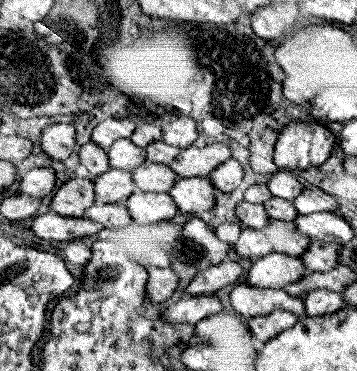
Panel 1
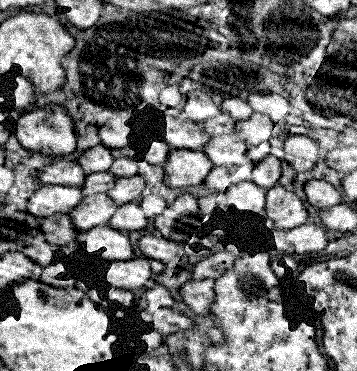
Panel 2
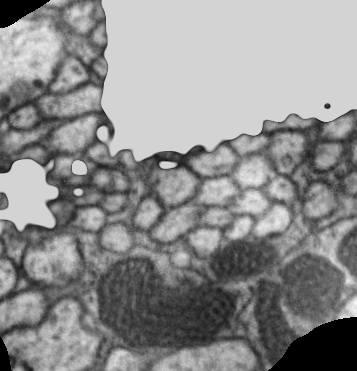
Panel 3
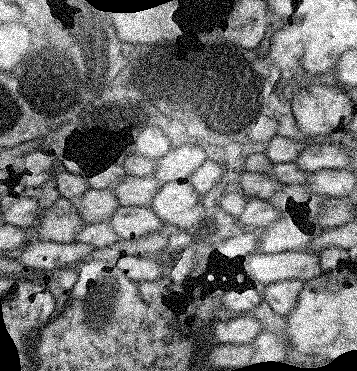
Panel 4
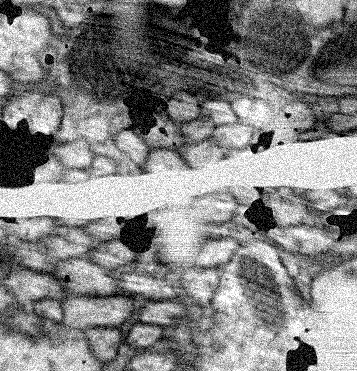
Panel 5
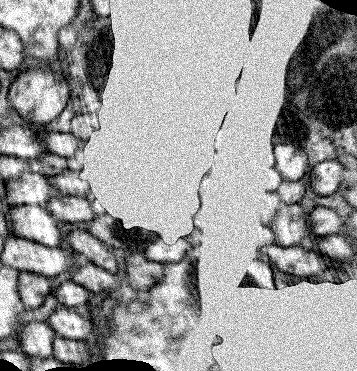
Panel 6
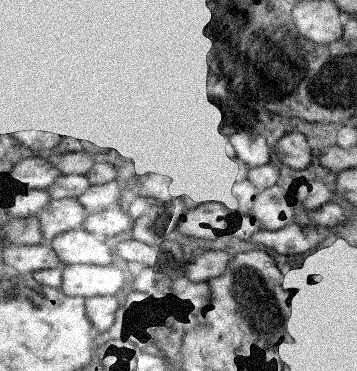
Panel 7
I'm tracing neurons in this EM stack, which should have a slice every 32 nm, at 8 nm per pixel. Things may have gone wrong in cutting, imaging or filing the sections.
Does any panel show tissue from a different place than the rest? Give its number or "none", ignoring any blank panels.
none

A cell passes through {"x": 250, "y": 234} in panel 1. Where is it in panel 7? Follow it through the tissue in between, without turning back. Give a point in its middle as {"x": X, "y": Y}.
{"x": 99, "y": 225}

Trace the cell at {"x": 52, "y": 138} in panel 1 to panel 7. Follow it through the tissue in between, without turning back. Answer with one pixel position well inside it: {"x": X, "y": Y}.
{"x": 292, "y": 150}

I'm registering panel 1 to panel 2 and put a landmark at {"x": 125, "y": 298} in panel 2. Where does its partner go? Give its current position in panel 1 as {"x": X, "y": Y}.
{"x": 258, "y": 325}

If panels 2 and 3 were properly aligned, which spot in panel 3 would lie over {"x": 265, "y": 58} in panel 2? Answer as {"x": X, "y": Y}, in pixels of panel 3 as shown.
{"x": 283, "y": 269}

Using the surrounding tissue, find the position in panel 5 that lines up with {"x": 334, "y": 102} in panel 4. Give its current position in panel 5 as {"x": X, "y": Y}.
{"x": 19, "y": 110}

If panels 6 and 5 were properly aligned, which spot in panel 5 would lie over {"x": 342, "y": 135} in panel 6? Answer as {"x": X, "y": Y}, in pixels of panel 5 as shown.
{"x": 290, "y": 80}

